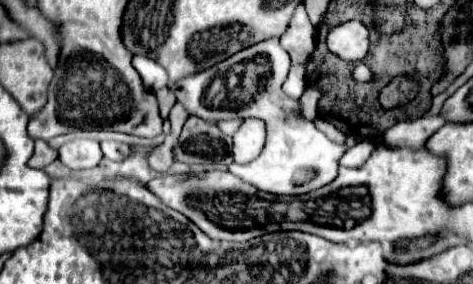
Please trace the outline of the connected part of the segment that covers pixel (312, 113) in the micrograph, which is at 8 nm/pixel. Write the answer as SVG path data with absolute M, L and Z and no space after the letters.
M309 88L305 92L305 118L307 120L313 120L317 116L317 100L319 100L321 92L315 90L315 88Z

